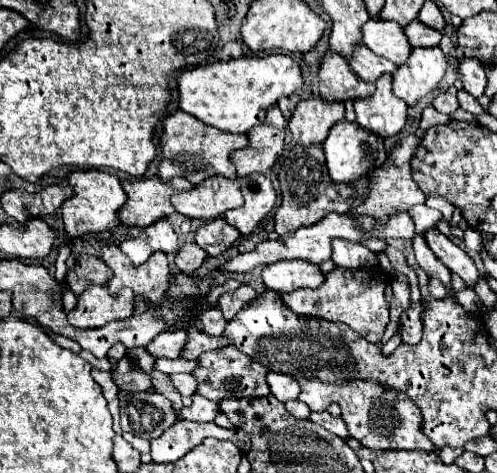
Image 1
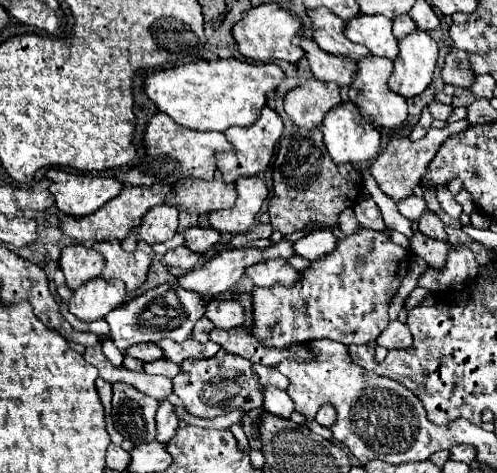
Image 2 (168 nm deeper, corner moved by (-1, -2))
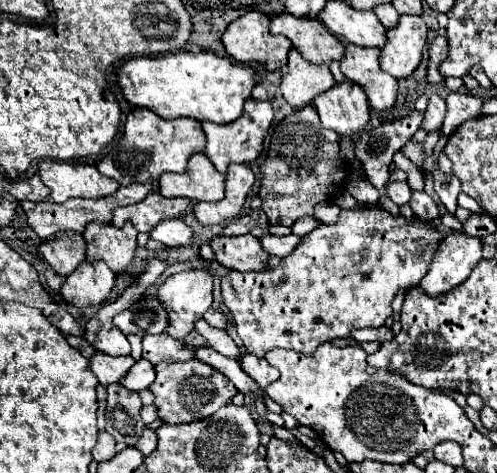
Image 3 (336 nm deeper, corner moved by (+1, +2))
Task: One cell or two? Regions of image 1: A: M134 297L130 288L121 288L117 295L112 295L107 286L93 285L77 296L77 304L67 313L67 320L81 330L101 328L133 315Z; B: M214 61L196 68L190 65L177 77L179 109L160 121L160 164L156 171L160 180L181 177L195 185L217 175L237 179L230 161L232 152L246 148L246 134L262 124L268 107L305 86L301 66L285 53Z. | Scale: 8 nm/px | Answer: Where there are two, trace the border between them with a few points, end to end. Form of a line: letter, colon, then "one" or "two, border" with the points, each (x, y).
A: one
B: two, border (178, 109), (193, 115), (209, 126), (217, 127), (224, 131), (245, 134)

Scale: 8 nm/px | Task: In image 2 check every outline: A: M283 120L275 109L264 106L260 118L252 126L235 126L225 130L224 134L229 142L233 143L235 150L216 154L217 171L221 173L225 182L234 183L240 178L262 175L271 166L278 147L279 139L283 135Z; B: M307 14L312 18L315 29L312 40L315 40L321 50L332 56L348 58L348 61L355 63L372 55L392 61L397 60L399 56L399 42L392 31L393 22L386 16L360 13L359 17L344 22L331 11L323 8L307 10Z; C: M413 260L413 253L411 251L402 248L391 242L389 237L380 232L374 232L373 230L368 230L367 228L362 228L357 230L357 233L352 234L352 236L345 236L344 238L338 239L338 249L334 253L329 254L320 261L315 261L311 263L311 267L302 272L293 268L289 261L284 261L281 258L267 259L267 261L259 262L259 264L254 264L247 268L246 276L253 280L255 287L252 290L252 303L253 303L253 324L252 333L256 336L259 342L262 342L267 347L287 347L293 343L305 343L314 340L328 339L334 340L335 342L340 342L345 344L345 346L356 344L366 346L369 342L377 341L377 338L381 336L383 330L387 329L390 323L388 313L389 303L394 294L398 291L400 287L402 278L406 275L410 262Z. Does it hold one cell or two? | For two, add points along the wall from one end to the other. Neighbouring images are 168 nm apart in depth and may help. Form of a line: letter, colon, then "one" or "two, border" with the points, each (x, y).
A: one
B: two, border (346, 22), (344, 33), (355, 43), (364, 45), (371, 55)
C: two, border (302, 273), (301, 280), (293, 285), (276, 284), (269, 287), (255, 287)

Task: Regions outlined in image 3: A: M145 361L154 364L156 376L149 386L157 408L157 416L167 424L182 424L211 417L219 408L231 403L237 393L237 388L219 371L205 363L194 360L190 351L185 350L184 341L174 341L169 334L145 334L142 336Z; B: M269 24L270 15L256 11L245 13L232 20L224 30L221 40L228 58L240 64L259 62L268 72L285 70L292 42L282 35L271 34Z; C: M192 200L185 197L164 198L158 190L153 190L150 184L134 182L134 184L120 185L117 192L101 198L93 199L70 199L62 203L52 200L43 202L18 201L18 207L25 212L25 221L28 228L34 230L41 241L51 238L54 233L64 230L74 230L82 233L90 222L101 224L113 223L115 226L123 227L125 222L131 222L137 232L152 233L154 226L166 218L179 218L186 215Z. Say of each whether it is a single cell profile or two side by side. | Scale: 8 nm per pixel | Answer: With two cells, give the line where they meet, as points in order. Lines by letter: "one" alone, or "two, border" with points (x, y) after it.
A: two, border (193, 359), (161, 361), (154, 365)
B: one
C: two, border (153, 190), (140, 201), (117, 206), (112, 211), (112, 222)

